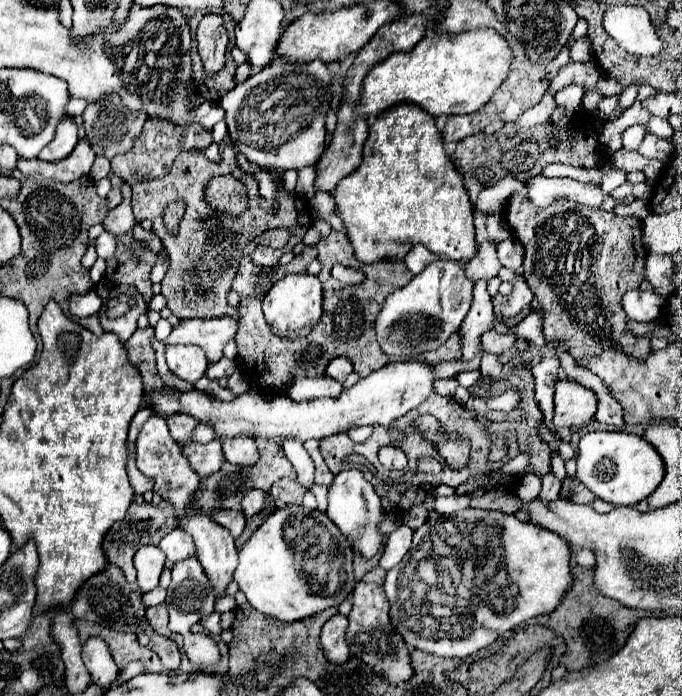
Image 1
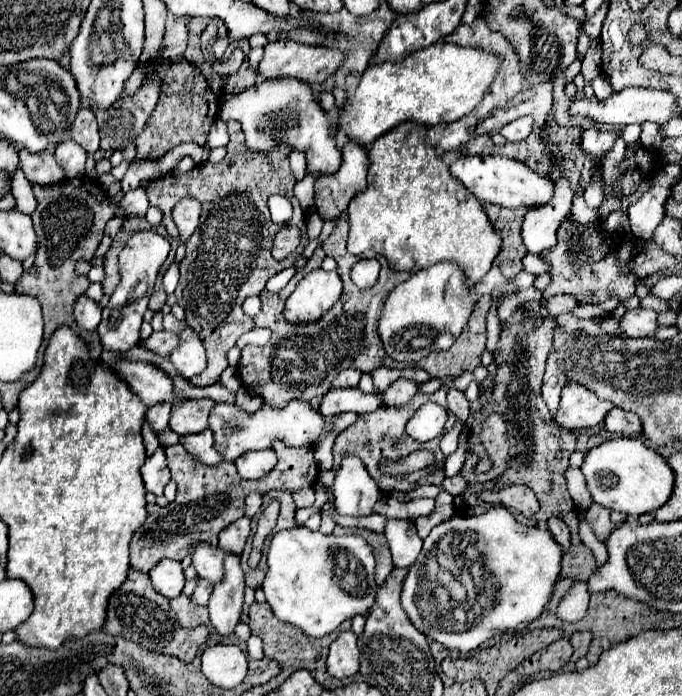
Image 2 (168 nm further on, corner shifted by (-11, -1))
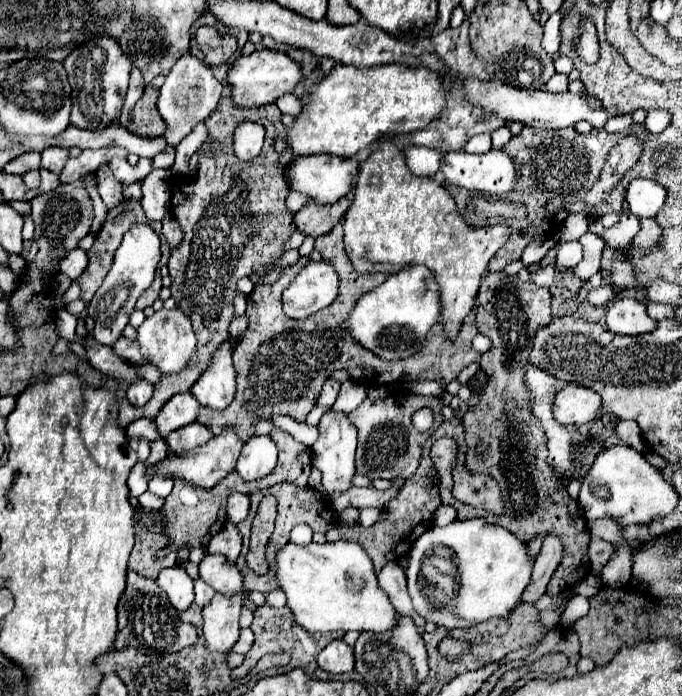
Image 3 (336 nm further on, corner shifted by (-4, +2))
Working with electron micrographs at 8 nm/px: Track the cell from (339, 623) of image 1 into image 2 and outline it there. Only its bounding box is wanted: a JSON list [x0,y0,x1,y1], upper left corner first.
[327,631,359,677]

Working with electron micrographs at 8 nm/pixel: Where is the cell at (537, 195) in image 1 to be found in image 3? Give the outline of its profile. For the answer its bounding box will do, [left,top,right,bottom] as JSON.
[440,148,516,196]

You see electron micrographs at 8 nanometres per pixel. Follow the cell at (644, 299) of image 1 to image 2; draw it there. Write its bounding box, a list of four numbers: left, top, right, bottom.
[619,307,657,337]

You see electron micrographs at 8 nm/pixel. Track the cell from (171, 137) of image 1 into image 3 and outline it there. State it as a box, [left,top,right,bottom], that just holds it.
[128,74,164,138]

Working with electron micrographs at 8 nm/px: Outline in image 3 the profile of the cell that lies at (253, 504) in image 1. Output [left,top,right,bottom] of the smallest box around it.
[226,492,250,524]

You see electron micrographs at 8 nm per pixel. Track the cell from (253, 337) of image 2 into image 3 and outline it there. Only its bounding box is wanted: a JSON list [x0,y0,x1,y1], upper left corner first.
[229,314,248,340]

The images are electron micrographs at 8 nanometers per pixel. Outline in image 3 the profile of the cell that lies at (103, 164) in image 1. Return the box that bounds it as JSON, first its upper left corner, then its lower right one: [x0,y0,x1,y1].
[119,67,145,128]

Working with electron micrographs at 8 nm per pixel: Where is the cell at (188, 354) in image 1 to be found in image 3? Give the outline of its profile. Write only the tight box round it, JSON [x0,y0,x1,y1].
[136,308,196,374]

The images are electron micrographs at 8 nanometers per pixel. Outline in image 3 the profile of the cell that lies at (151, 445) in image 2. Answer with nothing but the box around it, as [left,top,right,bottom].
[130,438,150,462]

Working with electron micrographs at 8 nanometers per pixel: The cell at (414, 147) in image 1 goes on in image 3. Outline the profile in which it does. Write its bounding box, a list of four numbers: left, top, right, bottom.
[344,138,510,340]

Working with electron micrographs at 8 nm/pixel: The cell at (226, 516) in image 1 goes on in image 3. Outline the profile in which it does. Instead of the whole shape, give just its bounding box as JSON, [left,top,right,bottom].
[208,524,242,560]

